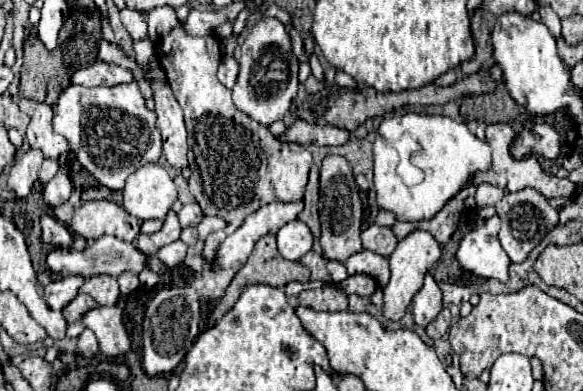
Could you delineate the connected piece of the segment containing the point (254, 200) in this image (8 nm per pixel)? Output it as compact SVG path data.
M178 25L168 35L160 37L156 57L158 57L158 61L160 61L160 65L166 73L168 85L172 87L180 107L184 109L184 121L186 121L186 129L188 129L188 145L194 153L196 171L198 171L196 175L192 175L188 179L190 193L200 203L204 215L218 215L226 221L226 229L222 229L218 233L212 233L206 239L204 257L214 257L218 245L236 227L240 227L242 221L252 211L256 211L258 207L262 207L266 203L274 203L274 201L280 201L280 203L302 201L304 191L306 191L306 183L308 183L308 171L310 171L310 165L312 165L312 155L302 145L280 143L268 131L268 127L252 121L246 113L240 113L240 109L236 109L236 105L232 103L232 93L216 79L218 63L222 59L220 39L216 35L208 33L206 37L190 37L188 33L184 33L182 25Z

